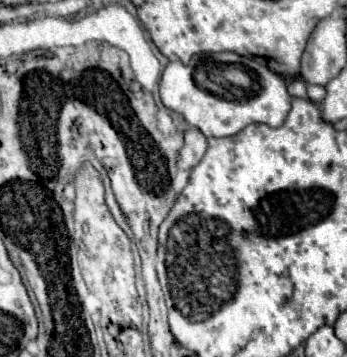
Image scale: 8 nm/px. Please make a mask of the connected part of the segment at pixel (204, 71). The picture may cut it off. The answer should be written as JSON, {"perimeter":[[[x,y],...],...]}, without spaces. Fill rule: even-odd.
{"perimeter":[[[234,52],[196,54],[186,66],[180,60],[170,60],[160,80],[160,100],[208,138],[234,136],[256,122],[282,126],[290,112],[290,94],[280,76],[266,64]]]}

